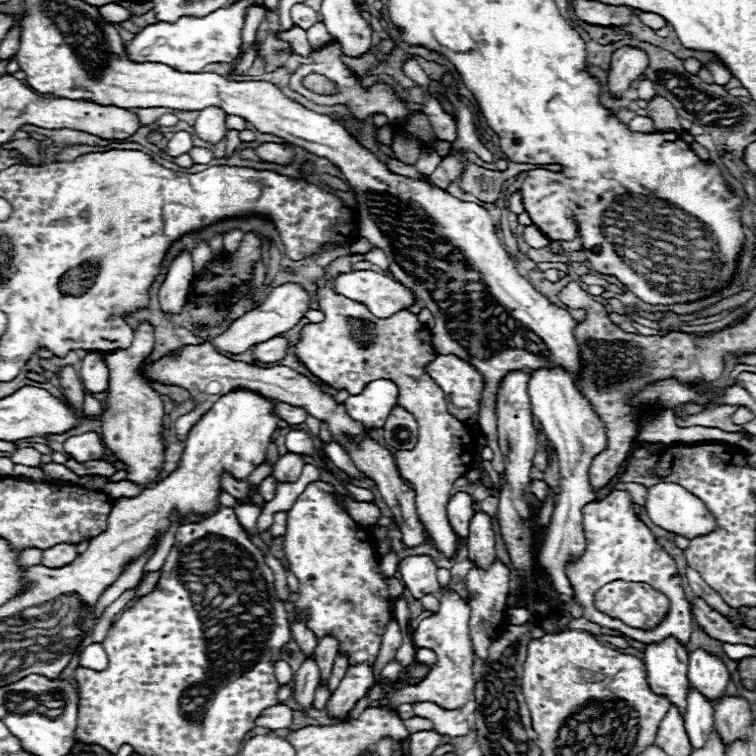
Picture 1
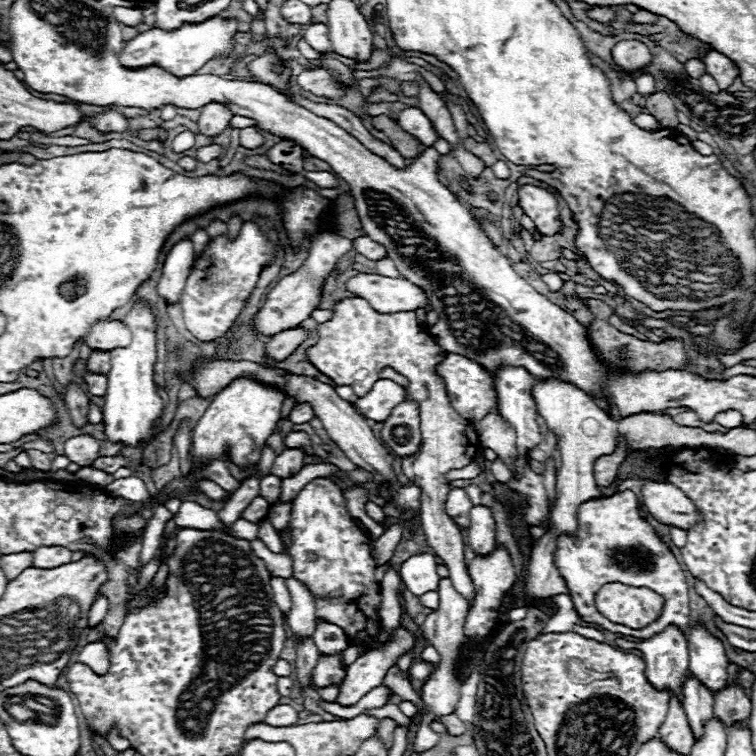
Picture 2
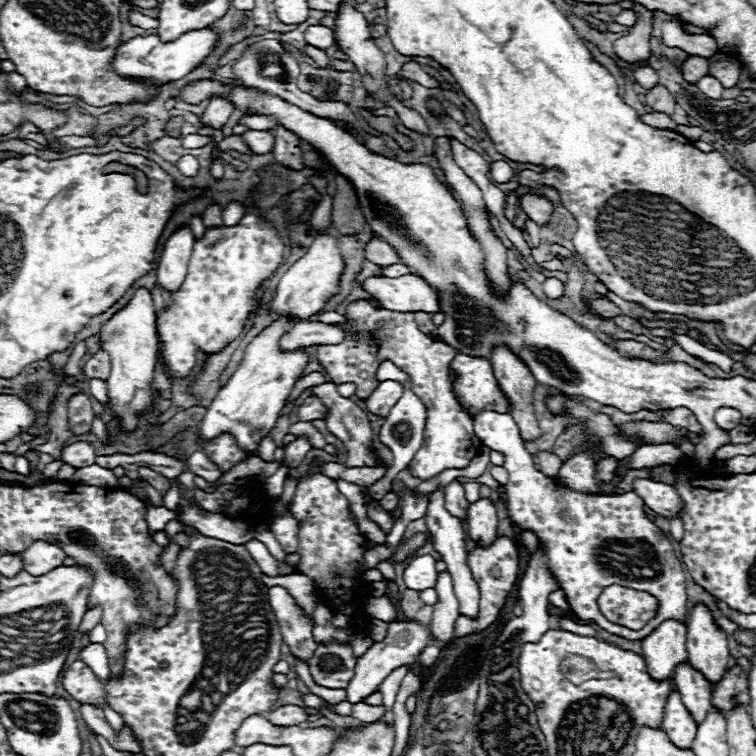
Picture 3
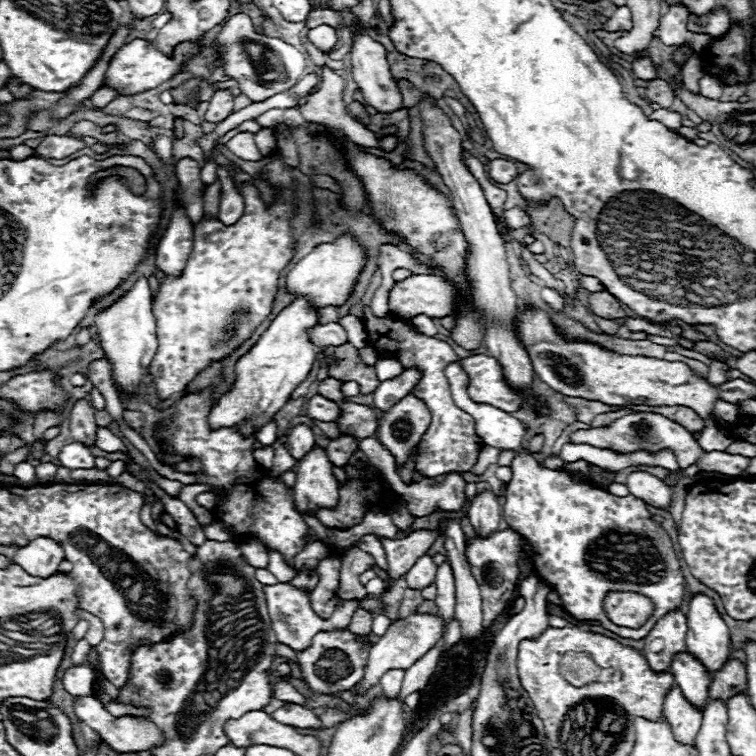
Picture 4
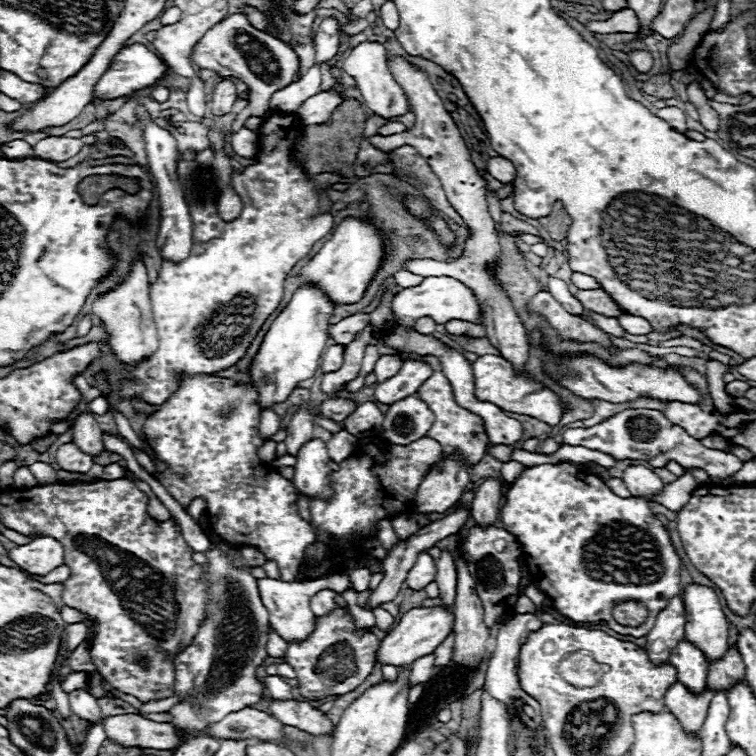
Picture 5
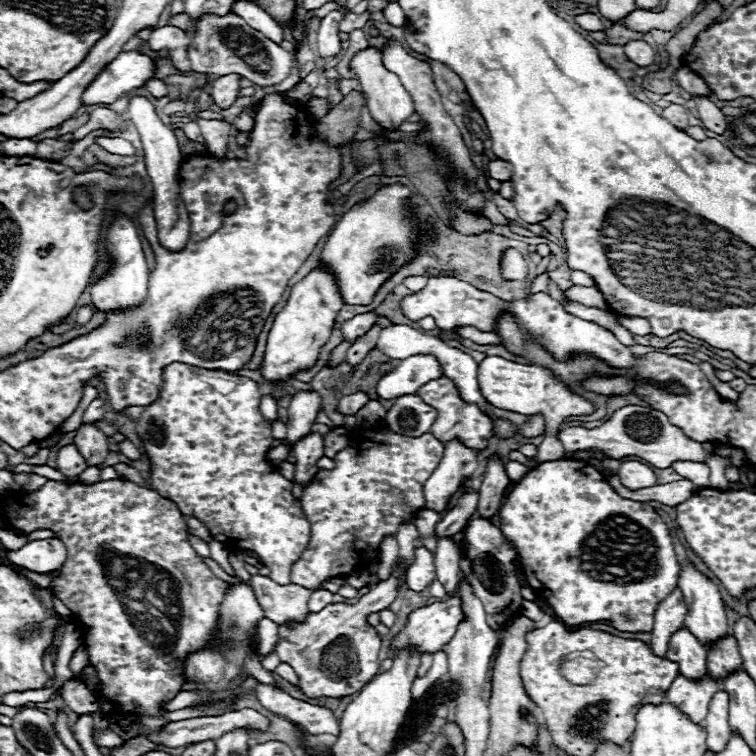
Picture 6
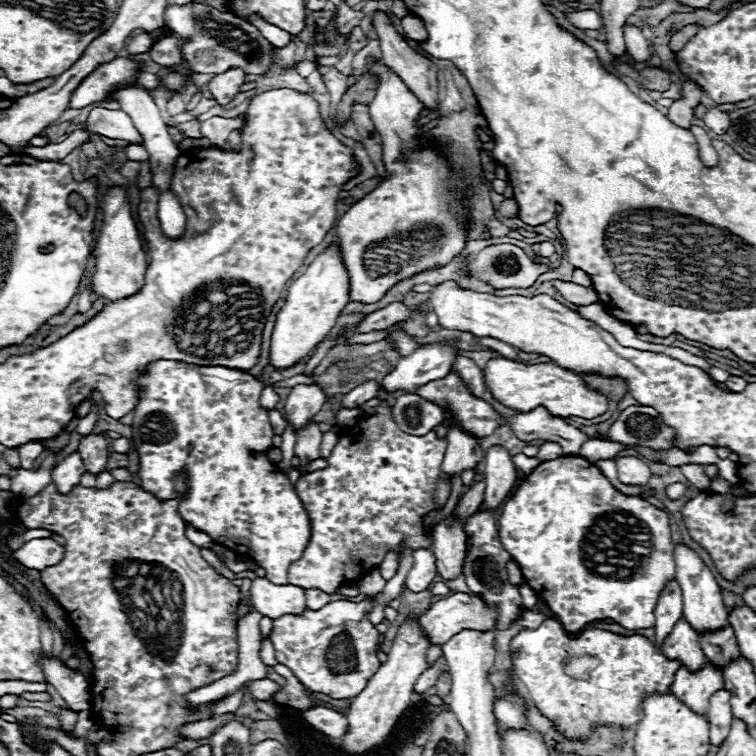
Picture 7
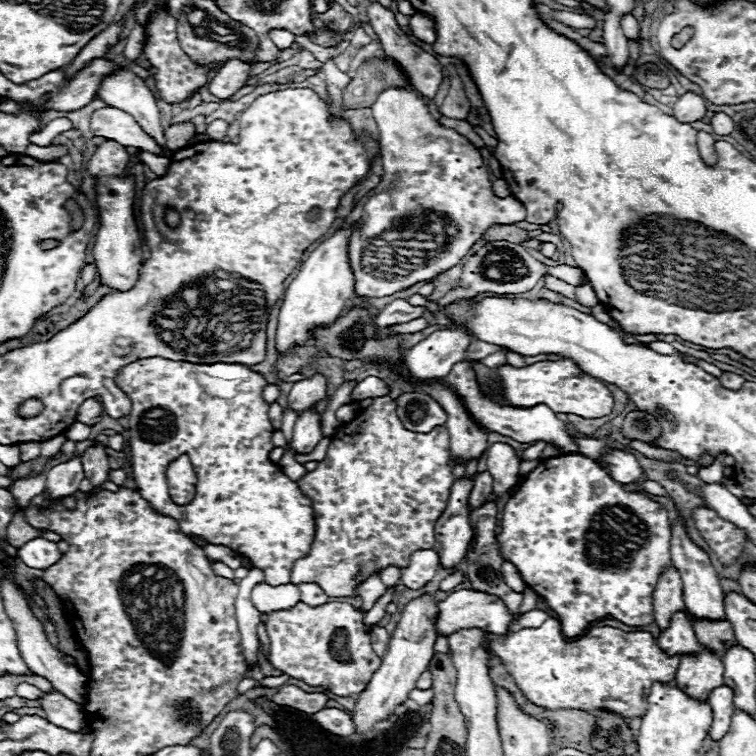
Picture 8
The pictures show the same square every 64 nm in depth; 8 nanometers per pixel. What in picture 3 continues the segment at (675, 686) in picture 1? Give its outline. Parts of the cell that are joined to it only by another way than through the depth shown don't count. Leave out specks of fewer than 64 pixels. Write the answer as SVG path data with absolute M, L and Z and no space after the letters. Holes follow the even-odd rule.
M676 620L662 622L642 640L642 656L646 660L646 670L654 680L674 682L676 666L688 662L686 624Z

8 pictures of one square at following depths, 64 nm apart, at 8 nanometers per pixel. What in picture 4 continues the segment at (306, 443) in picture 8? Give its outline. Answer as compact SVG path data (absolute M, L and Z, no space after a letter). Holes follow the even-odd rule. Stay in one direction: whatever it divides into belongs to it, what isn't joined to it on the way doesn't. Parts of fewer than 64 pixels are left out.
M318 446L300 462L294 484L294 506L298 512L316 516L320 508L336 508L340 502L338 482L332 476L332 462Z

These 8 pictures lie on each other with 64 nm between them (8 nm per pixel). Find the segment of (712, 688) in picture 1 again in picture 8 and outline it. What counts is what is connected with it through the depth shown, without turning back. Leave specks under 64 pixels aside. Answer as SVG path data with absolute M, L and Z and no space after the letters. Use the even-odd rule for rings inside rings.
M678 520L678 524L672 528L672 540L670 540L670 554L672 554L672 562L674 568L680 574L682 580L682 592L684 592L684 612L694 618L694 620L726 620L726 612L724 612L724 594L720 588L720 580L710 564L710 558L706 552L702 552L688 536L684 530L682 520Z

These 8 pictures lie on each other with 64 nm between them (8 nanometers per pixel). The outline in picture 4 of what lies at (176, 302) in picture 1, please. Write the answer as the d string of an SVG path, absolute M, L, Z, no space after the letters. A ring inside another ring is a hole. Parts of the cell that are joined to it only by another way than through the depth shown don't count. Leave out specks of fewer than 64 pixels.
M174 208L172 220L160 238L156 250L156 266L164 276L184 272L194 242L194 226L182 208Z

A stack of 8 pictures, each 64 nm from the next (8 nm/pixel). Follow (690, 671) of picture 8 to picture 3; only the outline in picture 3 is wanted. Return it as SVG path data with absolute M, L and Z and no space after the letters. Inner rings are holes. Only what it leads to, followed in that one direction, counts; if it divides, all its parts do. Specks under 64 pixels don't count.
M676 690L668 696L666 714L660 728L666 732L666 736L670 736L672 744L678 744L678 748L690 748L692 740L696 738L696 722L692 720Z

